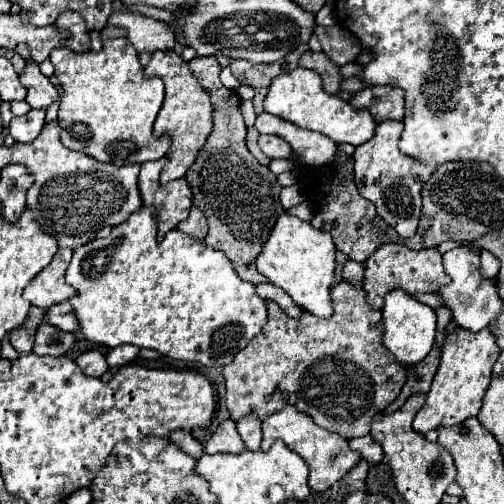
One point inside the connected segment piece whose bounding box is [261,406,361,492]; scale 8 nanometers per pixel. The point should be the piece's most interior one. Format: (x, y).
(326, 453)

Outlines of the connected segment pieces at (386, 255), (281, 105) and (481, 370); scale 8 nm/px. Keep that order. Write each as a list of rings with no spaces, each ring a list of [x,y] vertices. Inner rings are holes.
[[[399,242],[381,244],[373,256],[365,262],[365,292],[373,308],[383,308],[383,296],[395,288],[403,288],[409,294],[415,292],[435,292],[437,288],[449,284],[449,276],[443,270],[443,254],[435,248],[409,250]]]
[[[295,68],[291,72],[279,74],[269,86],[269,94],[265,98],[265,110],[269,114],[277,114],[277,116],[293,122],[299,128],[321,132],[321,134],[329,136],[335,144],[349,142],[353,146],[359,146],[375,134],[375,118],[371,116],[371,112],[367,112],[367,108],[365,110],[353,108],[347,100],[343,100],[335,94],[327,94],[323,90],[321,76],[313,70]]]
[[[453,328],[445,336],[441,364],[433,378],[427,400],[413,420],[415,432],[427,434],[429,430],[439,428],[441,424],[455,426],[471,416],[477,416],[477,412],[483,404],[485,390],[491,382],[491,368],[499,356],[499,352],[501,352],[501,348],[497,346],[491,328],[483,328],[479,332],[467,332],[463,328]]]

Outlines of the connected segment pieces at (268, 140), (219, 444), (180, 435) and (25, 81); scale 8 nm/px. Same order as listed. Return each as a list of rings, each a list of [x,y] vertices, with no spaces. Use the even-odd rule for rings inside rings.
[[[259,136],[259,148],[269,158],[289,158],[291,146],[279,136]]]
[[[227,418],[223,420],[217,430],[211,434],[209,442],[205,444],[205,454],[217,454],[217,452],[231,452],[239,454],[245,450],[245,444],[235,428],[235,420]]]
[[[175,430],[169,434],[171,442],[177,444],[181,450],[185,450],[189,456],[193,458],[201,458],[201,452],[203,452],[203,444],[197,442],[191,434],[191,430]]]
[[[27,62],[27,70],[25,74],[21,74],[21,84],[29,90],[25,100],[29,102],[31,108],[47,110],[59,96],[55,86],[49,82],[49,78],[43,76],[39,66],[35,66],[33,62]]]

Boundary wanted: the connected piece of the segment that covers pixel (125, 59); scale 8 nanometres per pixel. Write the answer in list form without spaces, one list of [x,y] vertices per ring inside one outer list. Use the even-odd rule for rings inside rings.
[[[113,38],[103,42],[101,52],[85,52],[77,54],[71,48],[63,46],[51,52],[49,60],[55,66],[55,76],[63,86],[61,106],[59,106],[59,124],[61,124],[61,142],[71,150],[81,150],[87,156],[111,162],[115,166],[125,164],[143,164],[149,160],[159,160],[167,154],[171,144],[169,136],[155,136],[153,122],[163,104],[163,82],[159,76],[145,76],[143,66],[139,64],[139,54],[131,48],[127,38]]]

